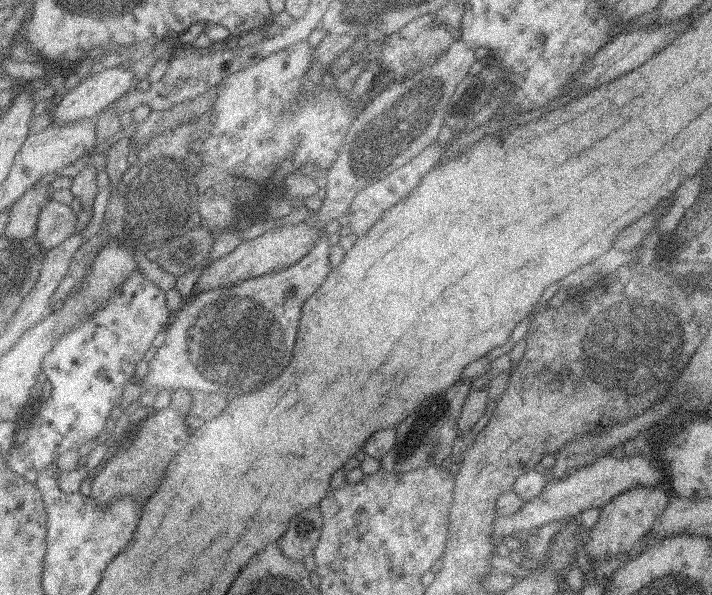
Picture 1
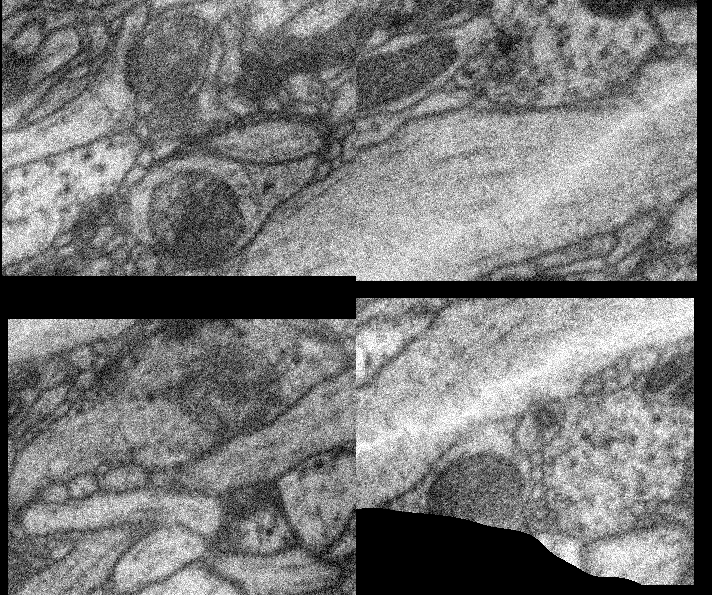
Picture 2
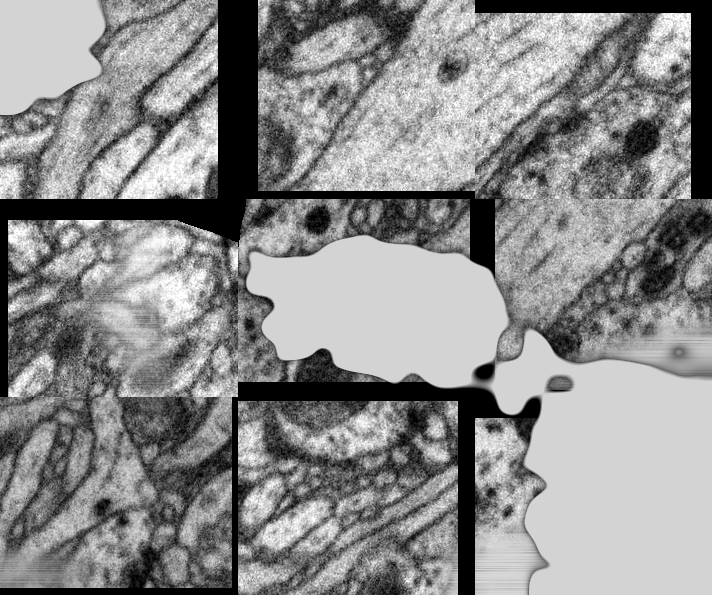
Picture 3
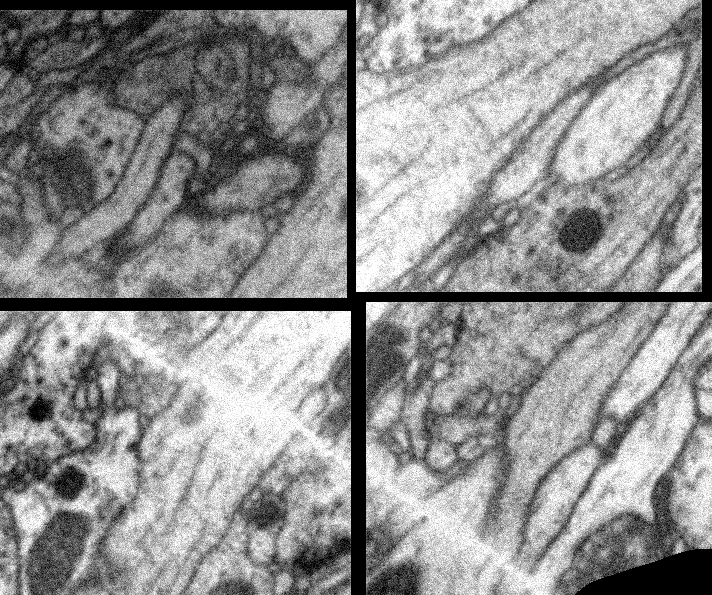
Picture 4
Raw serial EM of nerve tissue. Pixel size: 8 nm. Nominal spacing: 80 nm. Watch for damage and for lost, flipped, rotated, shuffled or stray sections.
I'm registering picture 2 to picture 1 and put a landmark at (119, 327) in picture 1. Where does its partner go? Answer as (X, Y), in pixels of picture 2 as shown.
(90, 162)

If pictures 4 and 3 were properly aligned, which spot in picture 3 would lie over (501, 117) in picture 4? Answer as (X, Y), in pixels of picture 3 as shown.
(568, 22)

